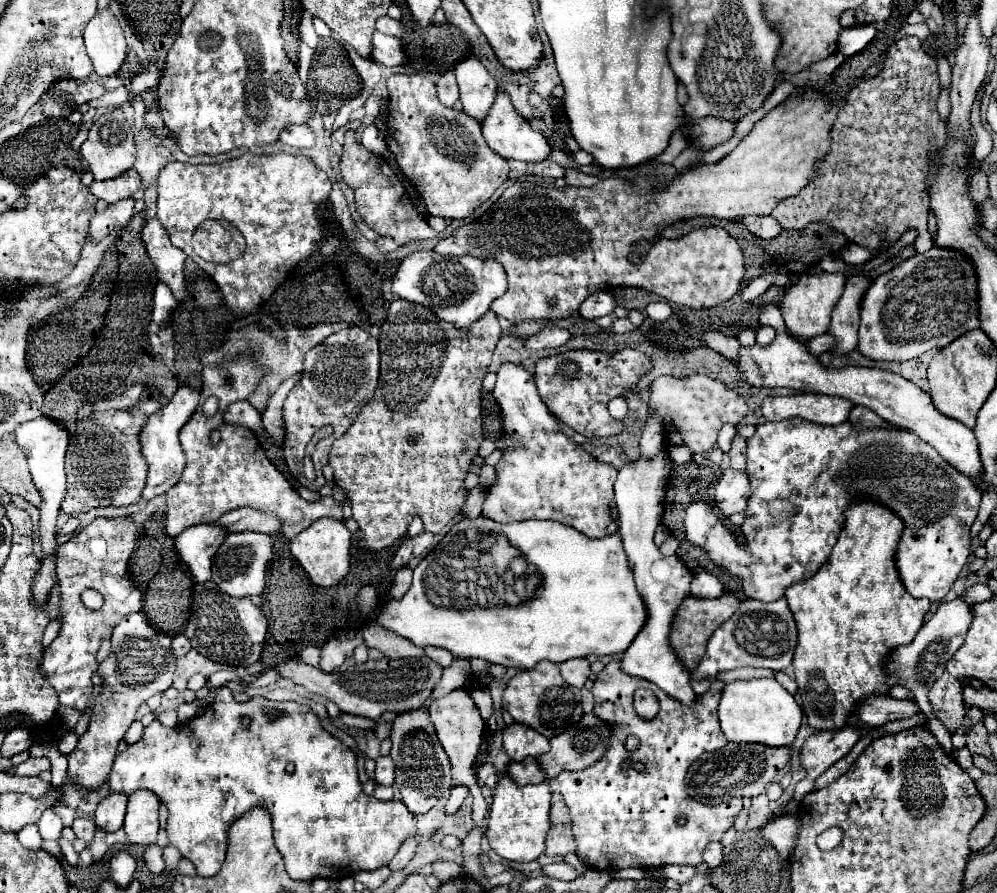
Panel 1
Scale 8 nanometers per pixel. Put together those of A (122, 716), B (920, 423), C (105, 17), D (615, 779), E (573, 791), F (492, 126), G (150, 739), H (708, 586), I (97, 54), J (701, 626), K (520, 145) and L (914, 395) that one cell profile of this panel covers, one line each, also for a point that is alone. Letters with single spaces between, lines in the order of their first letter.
A
B L
C I
D E
F K
G
H
J

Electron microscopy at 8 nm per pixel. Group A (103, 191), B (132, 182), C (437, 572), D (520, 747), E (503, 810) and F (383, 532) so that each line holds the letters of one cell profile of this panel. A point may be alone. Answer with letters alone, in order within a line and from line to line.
A B
C
D
E
F

